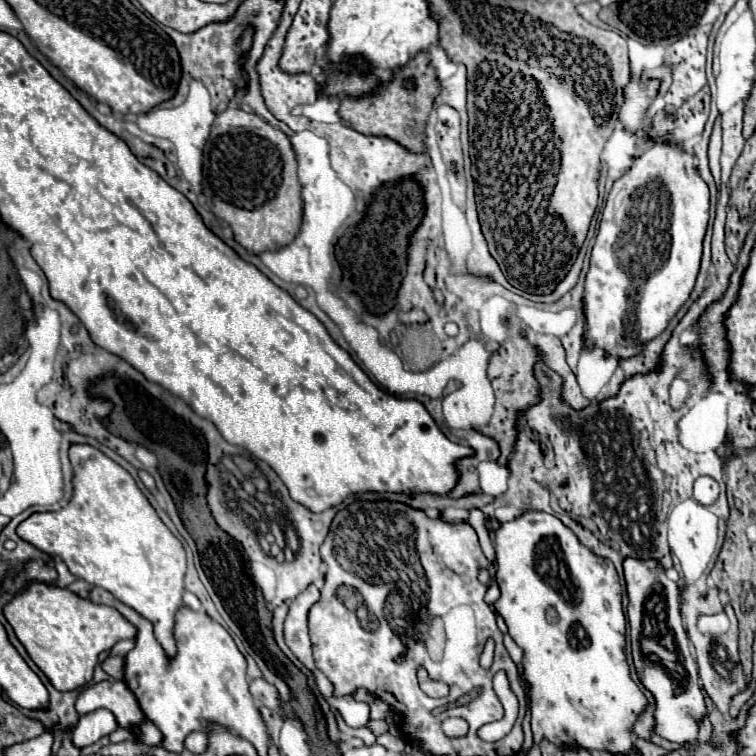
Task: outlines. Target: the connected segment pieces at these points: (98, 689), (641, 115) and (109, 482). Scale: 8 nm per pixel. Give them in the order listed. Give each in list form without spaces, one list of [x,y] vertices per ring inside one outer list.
[[[103,680],[99,684],[85,686],[81,690],[81,694],[77,696],[75,708],[77,708],[79,718],[89,712],[95,712],[99,708],[105,708],[115,714],[119,728],[133,730],[133,726],[135,726],[137,728],[135,738],[139,742],[143,742],[147,746],[161,746],[161,742],[163,742],[163,736],[159,736],[159,730],[143,714],[143,710],[139,708],[139,704],[135,700],[135,694],[123,682]]]
[[[643,80],[629,82],[629,86],[625,88],[625,104],[619,112],[619,120],[625,124],[627,130],[641,134],[643,130],[649,128],[651,120],[645,116],[645,112],[649,100],[657,94],[657,88],[659,88],[657,80],[649,80],[647,84],[643,84]]]
[[[73,444],[69,450],[69,460],[75,472],[73,500],[59,512],[43,512],[29,516],[17,528],[19,538],[33,544],[37,550],[49,556],[59,556],[73,576],[83,578],[91,586],[99,586],[111,592],[119,602],[139,612],[145,620],[153,624],[153,634],[157,642],[163,646],[165,656],[173,660],[177,656],[173,626],[175,614],[183,606],[183,578],[187,570],[183,544],[159,520],[145,494],[137,488],[133,476],[127,470],[123,470],[117,462],[113,462],[89,444]]]

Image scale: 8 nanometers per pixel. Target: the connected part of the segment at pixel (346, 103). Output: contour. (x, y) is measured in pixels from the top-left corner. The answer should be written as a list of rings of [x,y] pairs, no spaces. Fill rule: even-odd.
[[[419,52],[407,66],[397,72],[389,84],[381,86],[375,94],[365,98],[343,98],[339,116],[353,130],[365,136],[387,136],[413,154],[427,154],[429,148],[425,144],[425,126],[437,94],[439,82],[433,66],[429,64],[429,54]]]

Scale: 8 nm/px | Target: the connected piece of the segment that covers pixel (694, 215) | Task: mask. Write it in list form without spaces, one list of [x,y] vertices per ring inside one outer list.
[[[655,142],[653,146],[647,148],[647,152],[643,152],[641,156],[635,158],[631,170],[621,176],[609,198],[607,198],[607,206],[601,218],[601,228],[597,232],[597,240],[591,252],[591,266],[587,272],[587,280],[585,280],[585,332],[583,332],[583,344],[587,348],[599,348],[603,350],[605,356],[617,358],[617,360],[625,360],[631,356],[637,356],[643,350],[643,344],[647,344],[649,340],[653,340],[655,336],[659,336],[671,322],[671,318],[679,312],[679,308],[685,304],[685,300],[689,298],[693,286],[695,286],[695,278],[699,272],[699,260],[701,260],[701,242],[705,236],[705,228],[707,228],[707,220],[709,220],[709,188],[703,182],[703,178],[699,176],[699,172],[693,166],[693,154],[685,154],[681,150],[677,150],[671,142]]]

